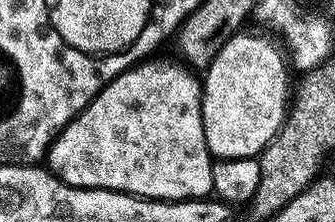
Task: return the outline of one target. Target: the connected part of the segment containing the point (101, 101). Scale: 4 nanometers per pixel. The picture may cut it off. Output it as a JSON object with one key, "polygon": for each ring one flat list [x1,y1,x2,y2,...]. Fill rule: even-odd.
{"polygon":[[149,59,144,63,134,64,132,66,134,69,129,69,126,73,118,72,113,80,108,82,97,94,96,99,63,132,57,134,53,146,49,148,47,165,61,180,67,182,71,187,80,189,106,189,111,192,129,193,131,196,159,201,195,201,208,198,214,192,213,166,215,161,207,147,205,124,201,114,202,78,188,64,176,65,173,61,157,60]]}

